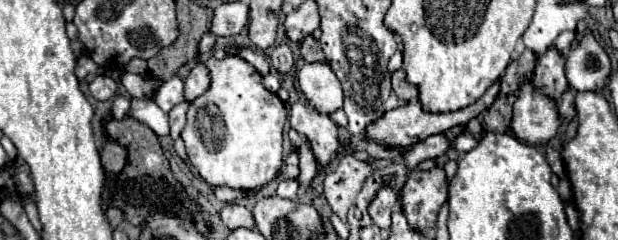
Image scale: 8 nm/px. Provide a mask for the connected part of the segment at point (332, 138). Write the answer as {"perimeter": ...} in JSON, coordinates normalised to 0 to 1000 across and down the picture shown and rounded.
{"perimeter":[[[485,421],[469,446],[469,496],[469,521],[498,571],[498,588],[505,596],[505,629],[521,638],[521,688],[534,688],[550,613],[547,538],[537,496],[531,479],[498,454]]]}

